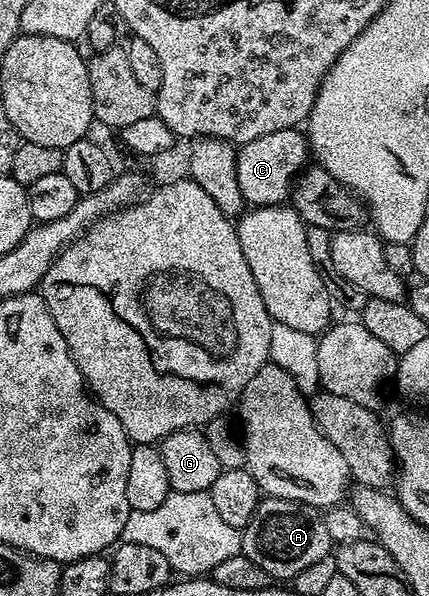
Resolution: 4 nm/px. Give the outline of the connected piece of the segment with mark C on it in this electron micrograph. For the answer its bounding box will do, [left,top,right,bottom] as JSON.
[236,128,309,208]

